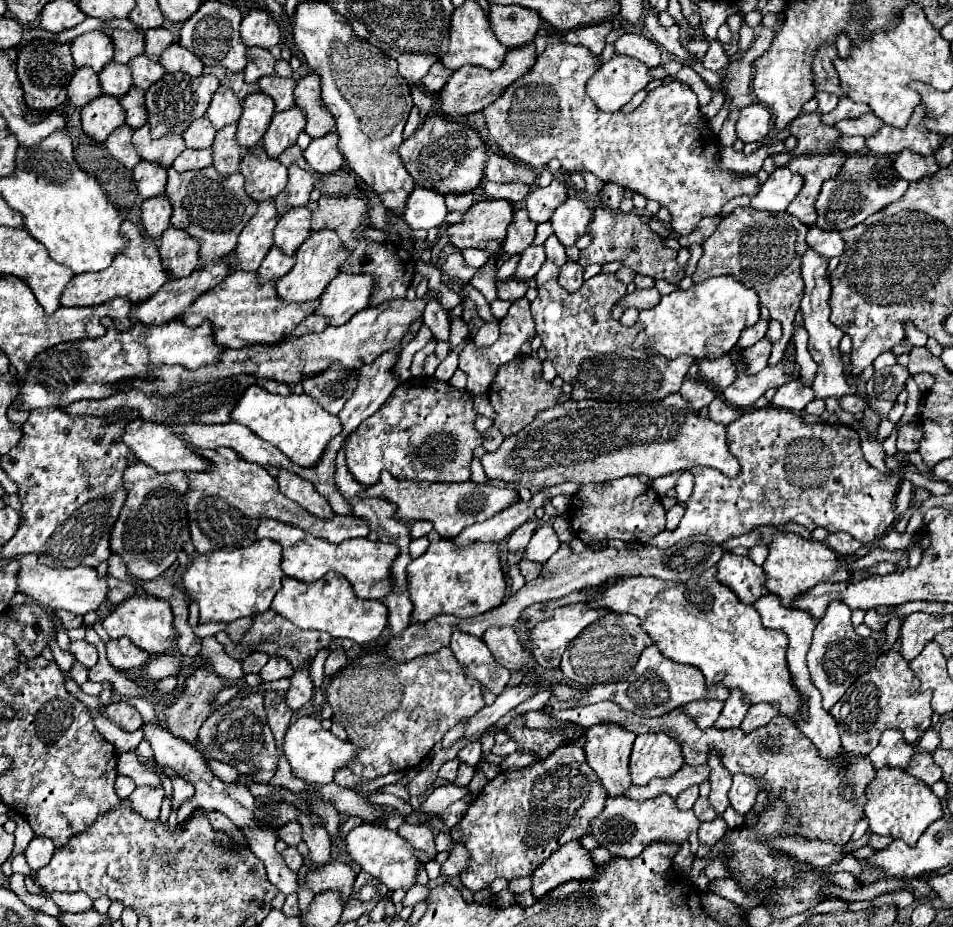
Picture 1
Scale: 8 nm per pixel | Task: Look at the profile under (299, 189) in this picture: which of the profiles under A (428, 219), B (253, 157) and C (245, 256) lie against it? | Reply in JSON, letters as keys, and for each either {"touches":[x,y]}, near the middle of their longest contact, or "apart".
{"A":"apart","B":{"touches":[285,184]},"C":{"touches":[275,207]}}

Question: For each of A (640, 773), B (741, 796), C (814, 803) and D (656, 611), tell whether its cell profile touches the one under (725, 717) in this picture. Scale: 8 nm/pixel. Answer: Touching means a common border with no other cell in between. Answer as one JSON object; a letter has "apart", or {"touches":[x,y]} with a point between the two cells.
{"A":"apart","B":"apart","C":{"touches":[726,728]},"D":{"touches":[740,694]}}

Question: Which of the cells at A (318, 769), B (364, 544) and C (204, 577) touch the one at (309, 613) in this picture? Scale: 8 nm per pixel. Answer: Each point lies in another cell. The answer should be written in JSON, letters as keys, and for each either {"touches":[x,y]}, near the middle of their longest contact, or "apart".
{"A":"apart","B":{"touches":[341,575]},"C":{"touches":[277,592]}}

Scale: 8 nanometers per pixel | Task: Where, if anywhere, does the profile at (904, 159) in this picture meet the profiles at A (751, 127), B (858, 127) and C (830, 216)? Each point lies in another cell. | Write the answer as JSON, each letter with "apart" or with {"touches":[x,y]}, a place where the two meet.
{"A":"apart","B":"apart","C":{"touches":[898,171]}}

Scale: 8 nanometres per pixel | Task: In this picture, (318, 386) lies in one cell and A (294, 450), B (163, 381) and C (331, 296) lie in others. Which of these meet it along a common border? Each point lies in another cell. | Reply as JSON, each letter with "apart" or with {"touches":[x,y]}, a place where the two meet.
{"A":{"touches":[319,404]},"B":{"touches":[328,367]},"C":"apart"}

